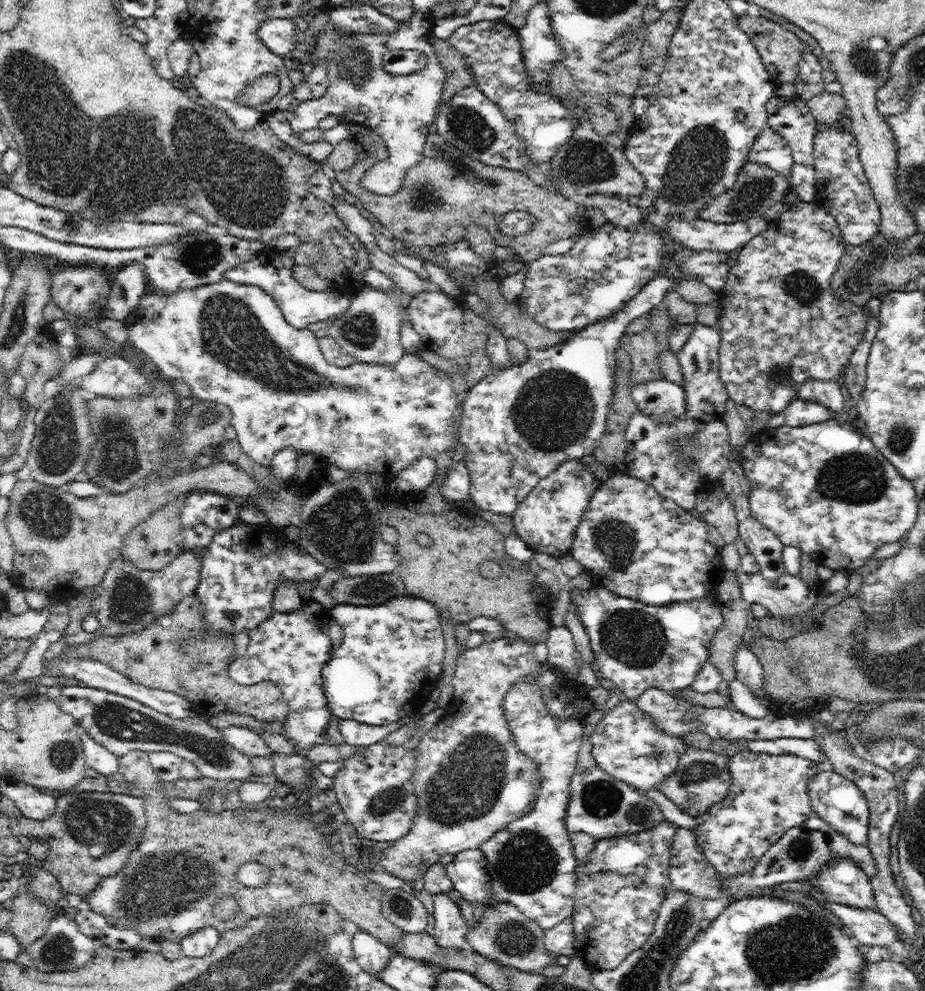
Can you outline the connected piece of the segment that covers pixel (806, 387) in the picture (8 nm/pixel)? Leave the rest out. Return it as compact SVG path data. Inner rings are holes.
M808 378L804 384L798 388L800 399L806 399L812 402L820 402L826 405L833 413L847 410L842 397L841 386L831 380L816 380Z

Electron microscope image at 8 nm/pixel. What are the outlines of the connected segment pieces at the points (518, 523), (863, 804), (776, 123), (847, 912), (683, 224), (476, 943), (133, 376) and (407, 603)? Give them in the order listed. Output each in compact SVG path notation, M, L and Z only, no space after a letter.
M580 459L563 462L546 478L540 479L517 506L512 514L515 532L535 552L544 552L555 558L569 554L576 528L584 512L588 510L592 494L600 484L600 479L597 479Z
M819 771L808 784L811 806L817 816L826 821L834 830L856 846L868 845L869 805L864 792L844 776L834 772Z
M773 96L767 102L767 122L786 139L793 154L793 162L813 166L812 152L814 150L814 136L821 124L813 117L805 101L794 96L791 99Z
M837 903L826 904L825 908L842 921L845 930L857 944L888 948L894 942L900 942L896 925L876 911Z
M672 216L666 222L666 233L671 237L671 240L685 246L688 250L694 252L702 252L702 250L711 250L714 252L731 253L732 250L742 248L754 236L758 236L760 232L764 232L768 226L766 216L752 217L744 222L732 224L720 224L701 218L680 218L679 216Z
M500 903L496 904L496 908L488 908L488 910L485 910L484 918L474 928L469 929L465 939L470 944L471 949L482 959L491 959L504 966L514 967L521 971L538 975L541 974L543 968L556 964L555 954L550 952L543 944L544 933L545 930L543 928L540 928L534 921L528 919L512 904Z
M121 355L100 360L96 364L96 370L92 370L90 374L82 377L79 382L81 383L81 388L99 397L126 399L131 396L145 395L148 391L151 393L149 380L144 378L144 375L138 369L134 368L126 358L122 358Z
M404 594L402 596L391 598L386 604L378 604L374 607L337 604L331 609L331 615L344 631L342 643L337 649L333 649L330 660L324 664L324 668L321 670L324 696L327 698L327 703L333 716L380 726L395 723L397 720L402 719L405 716L418 715L422 706L424 706L426 701L429 700L430 692L437 688L436 684L442 674L442 660L444 660L445 650L444 632L442 631L442 627L440 627L442 622L440 621L440 615L436 606L423 598Z

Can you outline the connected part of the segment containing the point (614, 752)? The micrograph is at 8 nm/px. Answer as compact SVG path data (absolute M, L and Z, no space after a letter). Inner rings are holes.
M630 700L621 701L608 714L605 714L596 725L594 732L591 733L589 740L593 745L593 758L599 768L617 780L624 781L632 788L646 792L651 788L656 788L660 782L671 778L676 773L678 758L686 752L688 746L682 737L670 736L660 731L656 723L648 715L644 715L638 709L638 705Z

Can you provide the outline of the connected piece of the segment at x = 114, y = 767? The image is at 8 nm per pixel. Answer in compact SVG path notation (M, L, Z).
M79 728L78 731L87 767L94 769L103 776L112 776L118 773L120 768L119 757L94 741L84 729Z

